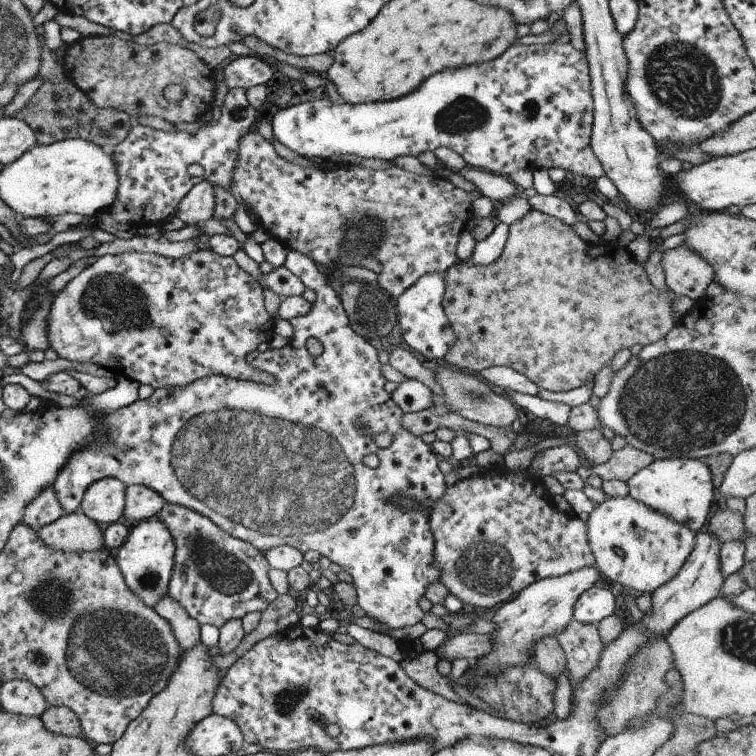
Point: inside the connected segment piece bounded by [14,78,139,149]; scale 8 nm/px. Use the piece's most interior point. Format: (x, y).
(56, 112)

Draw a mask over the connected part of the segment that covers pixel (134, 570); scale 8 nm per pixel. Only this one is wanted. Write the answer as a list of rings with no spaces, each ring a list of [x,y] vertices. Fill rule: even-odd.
[[[158,516],[142,520],[126,537],[125,543],[116,550],[116,564],[124,576],[128,588],[146,604],[156,606],[168,592],[174,566],[176,546],[170,530],[158,520]]]

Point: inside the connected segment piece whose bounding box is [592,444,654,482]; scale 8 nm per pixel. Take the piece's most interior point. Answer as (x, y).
(624, 463)

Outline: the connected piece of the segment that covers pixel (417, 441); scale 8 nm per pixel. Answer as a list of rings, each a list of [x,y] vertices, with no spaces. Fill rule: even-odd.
[[[289,249],[288,256],[284,265],[292,274],[297,275],[298,278],[304,283],[307,289],[314,290],[316,293],[316,300],[313,302],[312,310],[304,316],[297,316],[292,318],[290,324],[293,326],[294,336],[284,347],[280,349],[267,349],[262,353],[250,353],[246,356],[248,364],[256,368],[256,370],[264,370],[267,374],[274,376],[274,384],[266,386],[257,381],[246,379],[233,379],[224,375],[212,375],[206,378],[196,379],[188,386],[183,387],[164,387],[154,389],[154,394],[146,400],[138,399],[134,404],[114,410],[114,412],[104,413],[104,416],[98,418],[98,430],[94,432],[94,442],[86,444],[84,448],[76,450],[70,460],[64,464],[64,468],[60,470],[60,474],[56,476],[52,487],[56,493],[56,498],[62,506],[65,514],[74,513],[81,508],[81,502],[84,500],[84,493],[91,484],[94,484],[98,479],[106,477],[116,477],[120,482],[126,486],[142,484],[152,488],[154,492],[160,494],[166,503],[174,503],[177,505],[185,506],[186,508],[195,510],[204,516],[207,516],[219,526],[224,532],[230,536],[250,542],[256,550],[266,553],[267,550],[276,548],[280,545],[290,545],[297,548],[300,552],[305,553],[308,550],[316,550],[321,556],[327,556],[332,562],[336,562],[338,566],[346,570],[352,576],[352,583],[357,590],[357,604],[359,604],[366,612],[366,615],[374,620],[388,626],[389,628],[404,628],[404,626],[414,626],[418,624],[424,616],[424,611],[418,606],[418,602],[424,593],[428,584],[432,582],[440,582],[440,568],[438,562],[434,560],[434,536],[430,530],[430,514],[434,504],[444,496],[446,492],[446,480],[444,480],[444,473],[438,469],[438,458],[431,447],[422,441],[418,436],[410,434],[404,426],[402,426],[402,409],[394,402],[392,395],[384,389],[386,378],[382,375],[382,364],[378,358],[378,350],[370,345],[367,340],[364,340],[360,334],[356,334],[350,326],[348,314],[344,312],[344,307],[340,297],[334,289],[326,282],[324,274],[318,270],[316,262],[308,255],[296,252]],[[308,338],[317,338],[324,348],[324,352],[320,356],[312,356],[306,349],[306,340]],[[388,432],[393,436],[392,443],[387,448],[381,448],[374,442],[376,434],[384,434]],[[370,453],[376,454],[380,459],[378,468],[368,468],[364,464],[364,457]],[[396,496],[408,496],[414,498],[420,504],[420,510],[404,510]],[[312,514],[312,520],[308,522],[306,516]],[[300,524],[310,524],[310,530],[306,530],[306,534],[292,534],[292,530],[300,530]]]

